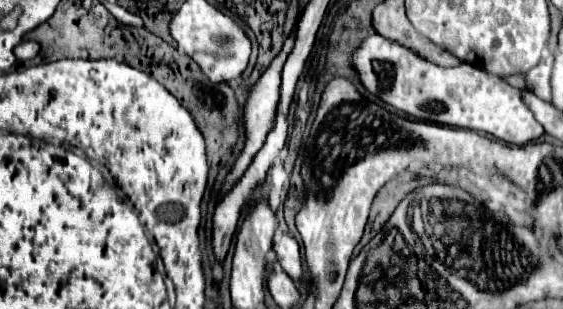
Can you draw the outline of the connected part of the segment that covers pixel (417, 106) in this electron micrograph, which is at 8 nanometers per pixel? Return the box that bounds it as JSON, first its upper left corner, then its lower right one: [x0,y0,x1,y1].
[351,34,545,144]

